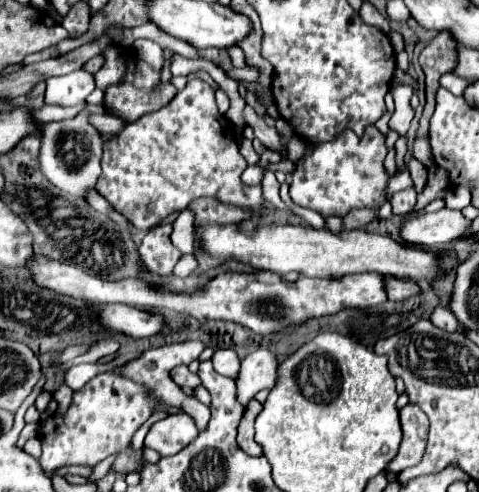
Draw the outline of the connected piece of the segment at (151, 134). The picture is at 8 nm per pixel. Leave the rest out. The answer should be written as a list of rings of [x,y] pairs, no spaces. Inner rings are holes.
[[[189,79],[185,89],[179,91],[177,97],[169,105],[165,105],[165,109],[139,117],[135,123],[125,125],[117,135],[105,141],[101,155],[103,173],[97,179],[95,189],[139,231],[149,231],[161,219],[185,209],[193,199],[205,195],[217,197],[231,205],[255,209],[259,217],[263,213],[261,187],[243,185],[241,173],[245,171],[245,167],[247,161],[239,153],[235,127],[225,115],[219,113],[215,103],[215,91],[201,79]]]

